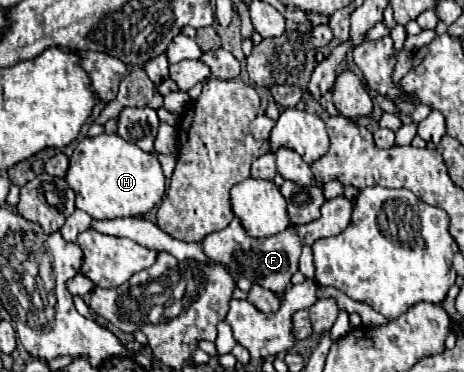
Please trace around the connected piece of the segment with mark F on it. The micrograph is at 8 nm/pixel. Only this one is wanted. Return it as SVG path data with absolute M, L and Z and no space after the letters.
M234 219L222 231L206 235L202 239L202 249L214 263L220 263L230 273L234 273L234 277L246 277L252 283L266 287L274 293L284 293L286 287L290 285L290 277L298 269L298 257L302 251L302 243L298 243L298 235L294 235L292 227L288 227L286 231L274 237L250 239L246 231L242 231L242 225L238 223L238 219Z

